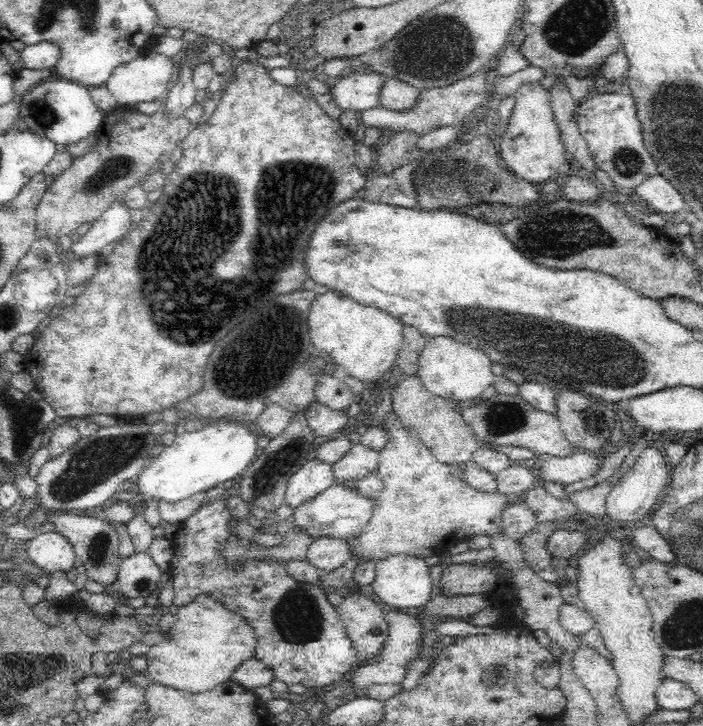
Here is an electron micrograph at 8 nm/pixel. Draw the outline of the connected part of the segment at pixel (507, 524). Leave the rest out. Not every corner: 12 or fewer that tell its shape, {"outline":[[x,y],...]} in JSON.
{"outline":[[525,504],[502,510],[502,531],[514,541],[535,530],[537,519]]}

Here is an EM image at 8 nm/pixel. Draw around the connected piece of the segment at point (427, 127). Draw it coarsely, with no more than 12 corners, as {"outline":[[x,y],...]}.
{"outline":[[488,66],[450,86],[420,89],[404,112],[380,104],[360,128],[422,136],[458,126],[488,102]]}

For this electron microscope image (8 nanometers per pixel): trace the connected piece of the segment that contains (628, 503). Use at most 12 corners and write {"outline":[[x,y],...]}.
{"outline":[[648,445],[606,497],[615,521],[638,525],[670,477],[662,449]]}

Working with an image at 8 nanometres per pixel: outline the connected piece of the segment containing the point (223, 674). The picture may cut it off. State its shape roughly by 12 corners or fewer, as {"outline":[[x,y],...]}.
{"outline":[[201,594],[145,654],[151,682],[198,694],[255,657],[255,629]]}

